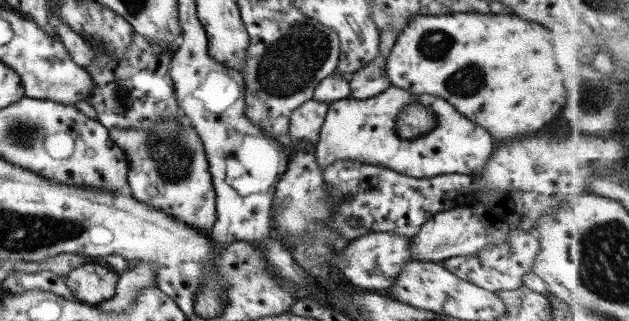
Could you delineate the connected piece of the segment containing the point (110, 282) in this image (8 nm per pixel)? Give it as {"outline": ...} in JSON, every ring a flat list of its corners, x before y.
{"outline":[[88,262,62,276,63,283,78,301,90,305,109,299,119,275,111,269]]}

